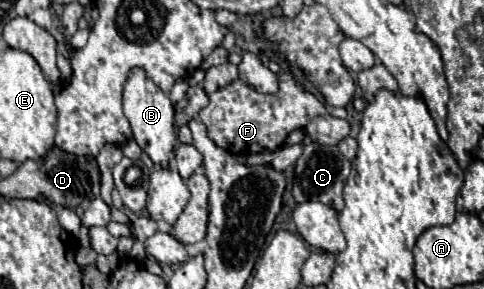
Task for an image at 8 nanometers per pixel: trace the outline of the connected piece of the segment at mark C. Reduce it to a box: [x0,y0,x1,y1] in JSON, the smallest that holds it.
[294,142,350,212]

